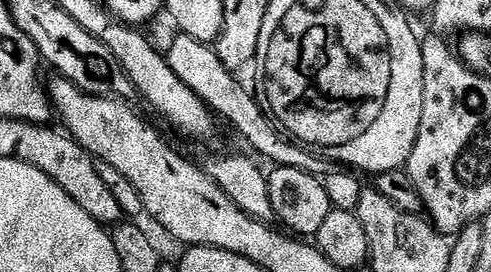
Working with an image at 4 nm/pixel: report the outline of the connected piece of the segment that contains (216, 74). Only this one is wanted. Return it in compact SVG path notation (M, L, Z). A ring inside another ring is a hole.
M179 32L172 40L171 47L165 50L165 57L169 68L185 84L185 88L193 88L193 92L211 109L212 114L223 118L256 150L254 153L260 159L268 158L275 166L301 168L305 172L316 176L326 176L333 170L332 163L326 158L318 158L315 154L308 154L306 150L280 136L263 115L259 100L250 89L247 90L238 82L236 75L221 60L218 49L214 45L193 40L193 36ZM259 154L260 155L259 155ZM263 157L263 158L262 158Z

